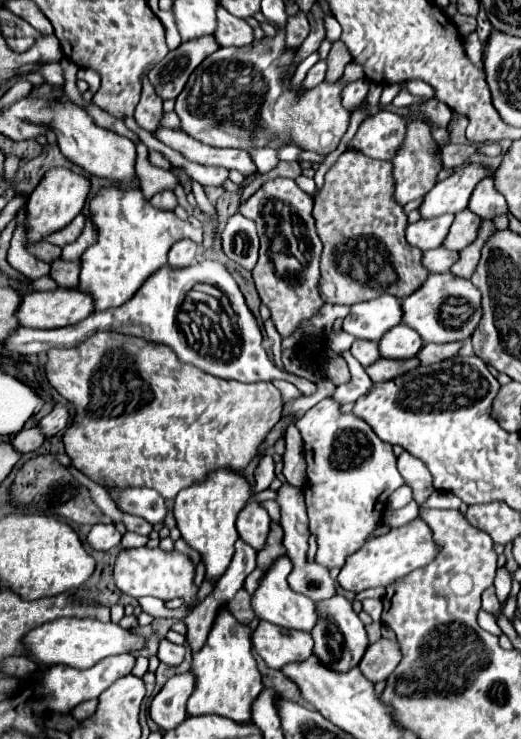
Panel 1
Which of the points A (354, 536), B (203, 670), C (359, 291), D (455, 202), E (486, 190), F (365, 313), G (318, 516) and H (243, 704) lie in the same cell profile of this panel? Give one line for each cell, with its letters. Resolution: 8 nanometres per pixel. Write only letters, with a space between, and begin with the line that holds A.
A G
B H
C
D
E
F

